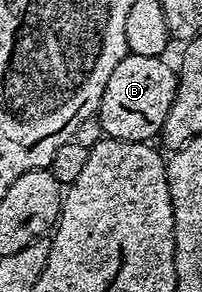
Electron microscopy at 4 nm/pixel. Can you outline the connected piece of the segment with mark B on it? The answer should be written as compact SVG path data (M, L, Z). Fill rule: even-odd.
M129 53L114 67L114 75L110 75L110 83L106 83L106 91L100 100L98 116L100 126L104 129L105 138L114 141L146 141L151 142L152 137L161 136L164 120L168 118L170 107L176 98L176 83L178 73L175 68L167 65L164 57L147 57Z

